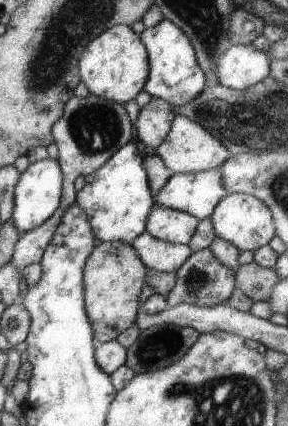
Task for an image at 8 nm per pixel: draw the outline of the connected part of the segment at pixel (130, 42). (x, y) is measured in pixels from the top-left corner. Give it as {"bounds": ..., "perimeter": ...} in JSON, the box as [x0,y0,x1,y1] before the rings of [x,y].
{"bounds":[78,25,148,105],"perimeter":[[[115,25],[89,41],[78,62],[79,74],[91,94],[125,105],[143,91],[145,83],[148,82],[148,58],[148,50],[145,48],[140,34],[135,33],[129,25]]]}

